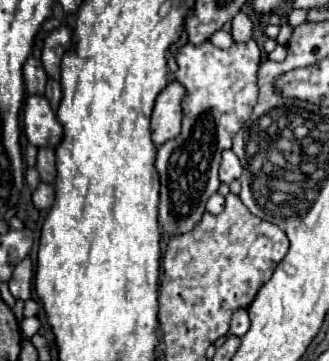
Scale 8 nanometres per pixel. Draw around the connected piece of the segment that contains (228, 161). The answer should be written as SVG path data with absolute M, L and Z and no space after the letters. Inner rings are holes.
M223 150L223 160L221 160L221 168L219 168L219 180L229 184L231 180L239 178L239 174L243 172L239 158L233 154L233 150Z

